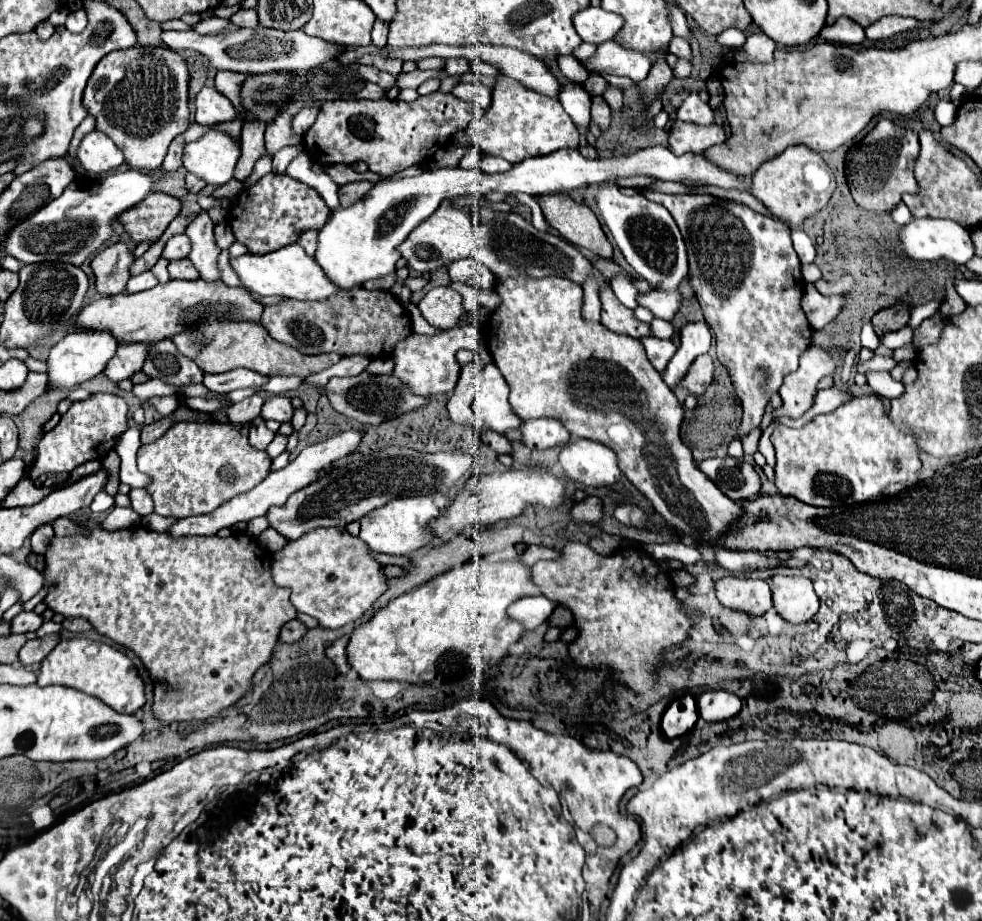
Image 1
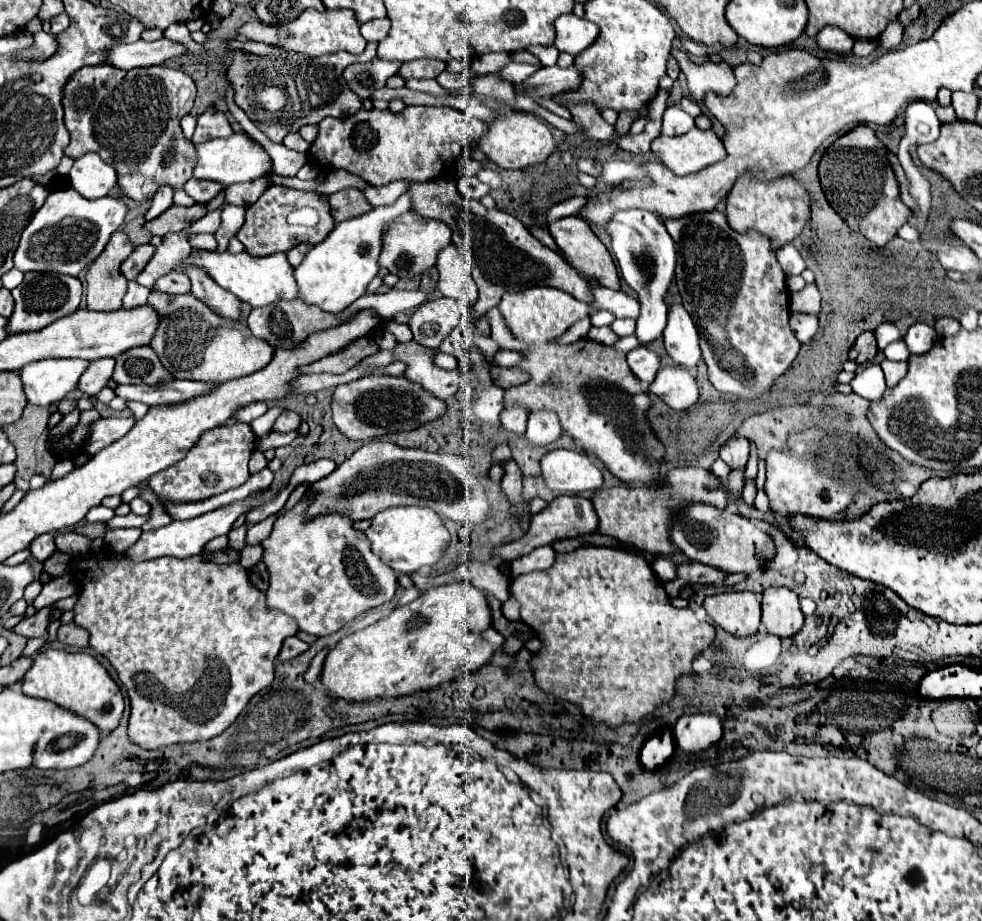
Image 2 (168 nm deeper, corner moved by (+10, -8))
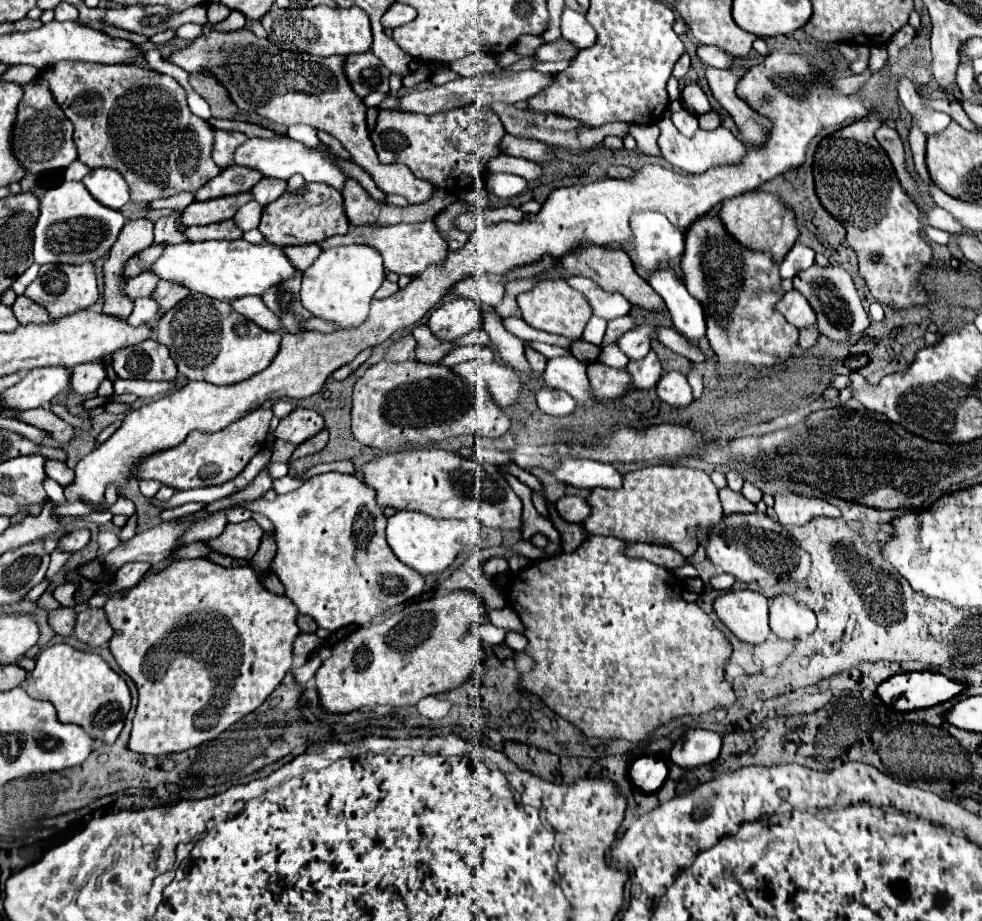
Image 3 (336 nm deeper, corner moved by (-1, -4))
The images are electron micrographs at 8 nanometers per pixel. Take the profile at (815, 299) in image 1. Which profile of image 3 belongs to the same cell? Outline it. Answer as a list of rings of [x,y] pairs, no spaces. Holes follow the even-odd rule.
[[[809,327],[809,329],[803,329],[803,331],[799,331],[801,335],[799,335],[799,347],[803,349],[803,351],[807,351],[809,347],[813,347],[815,343],[817,343],[817,339],[819,339],[819,331],[817,331],[817,327]]]

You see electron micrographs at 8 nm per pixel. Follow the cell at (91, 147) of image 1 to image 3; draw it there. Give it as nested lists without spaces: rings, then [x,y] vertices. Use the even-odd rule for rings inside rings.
[[[93,169],[85,179],[83,185],[87,191],[105,207],[119,211],[129,201],[129,187],[119,171],[111,169]]]

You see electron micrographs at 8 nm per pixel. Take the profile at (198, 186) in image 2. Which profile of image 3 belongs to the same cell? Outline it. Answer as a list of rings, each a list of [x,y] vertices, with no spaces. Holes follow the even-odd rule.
[[[233,165],[229,169],[223,169],[211,183],[203,185],[201,191],[195,193],[195,201],[207,201],[223,195],[237,195],[253,189],[253,185],[257,185],[261,179],[263,173],[249,167]]]

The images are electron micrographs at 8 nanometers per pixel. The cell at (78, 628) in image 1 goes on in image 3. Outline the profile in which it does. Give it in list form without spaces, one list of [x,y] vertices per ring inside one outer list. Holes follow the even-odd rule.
[[[85,609],[77,615],[75,625],[75,637],[89,647],[99,647],[107,643],[113,637],[113,629],[107,621],[107,615],[103,609]]]

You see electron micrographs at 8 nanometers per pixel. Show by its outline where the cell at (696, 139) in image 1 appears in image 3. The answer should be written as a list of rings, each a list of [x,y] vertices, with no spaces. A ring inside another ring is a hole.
[[[669,111],[663,113],[663,119],[657,125],[661,129],[659,147],[661,147],[661,153],[663,153],[663,159],[667,159],[675,169],[685,171],[685,173],[705,173],[707,169],[713,169],[713,167],[737,165],[737,163],[741,163],[741,159],[747,153],[745,145],[725,127],[717,127],[713,131],[699,129],[695,133],[695,137],[687,139],[683,135],[679,135],[679,131],[675,131],[675,125],[671,123],[671,113]]]

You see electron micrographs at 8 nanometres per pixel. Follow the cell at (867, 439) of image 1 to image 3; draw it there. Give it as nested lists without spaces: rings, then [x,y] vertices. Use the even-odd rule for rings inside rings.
[[[781,493],[775,497],[775,513],[783,527],[789,525],[803,525],[813,517],[839,517],[839,509],[833,507],[829,501],[803,497],[795,493]]]

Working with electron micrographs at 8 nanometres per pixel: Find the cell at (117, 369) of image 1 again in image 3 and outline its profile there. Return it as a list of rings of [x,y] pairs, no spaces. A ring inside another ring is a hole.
[[[101,361],[81,363],[71,369],[71,391],[79,395],[91,395],[97,391],[99,383],[107,377],[105,365]]]

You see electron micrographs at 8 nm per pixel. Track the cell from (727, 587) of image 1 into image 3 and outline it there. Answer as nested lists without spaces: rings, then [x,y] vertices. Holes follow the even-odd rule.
[[[727,591],[715,599],[721,623],[743,643],[759,645],[769,635],[767,597],[755,591]]]

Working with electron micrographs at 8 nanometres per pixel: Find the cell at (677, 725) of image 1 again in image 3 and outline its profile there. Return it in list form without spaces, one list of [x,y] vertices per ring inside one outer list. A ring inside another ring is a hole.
[[[639,757],[629,767],[629,781],[633,787],[637,787],[643,793],[655,793],[665,777],[667,777],[667,761],[665,757]]]

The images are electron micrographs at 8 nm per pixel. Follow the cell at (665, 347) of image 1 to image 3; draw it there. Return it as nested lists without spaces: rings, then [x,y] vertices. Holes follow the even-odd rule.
[[[649,351],[643,359],[629,363],[625,369],[631,375],[633,389],[641,389],[641,391],[653,389],[661,377],[661,363],[653,351]]]

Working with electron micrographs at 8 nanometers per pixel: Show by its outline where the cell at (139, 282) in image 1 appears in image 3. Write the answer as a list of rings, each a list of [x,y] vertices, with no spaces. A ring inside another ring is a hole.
[[[151,297],[135,299],[133,313],[129,315],[127,323],[133,327],[139,327],[139,325],[149,325],[151,321],[155,321],[155,301]]]

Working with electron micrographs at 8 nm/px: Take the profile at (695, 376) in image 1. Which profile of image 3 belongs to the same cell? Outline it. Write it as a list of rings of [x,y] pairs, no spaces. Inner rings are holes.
[[[671,371],[661,377],[657,383],[657,395],[671,407],[687,407],[693,401],[687,377],[679,371]]]

